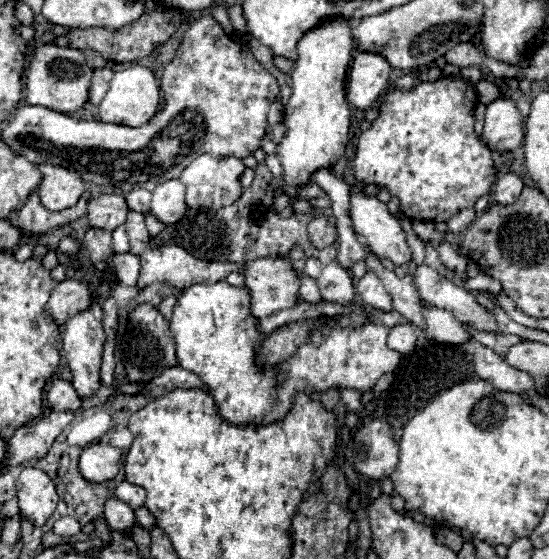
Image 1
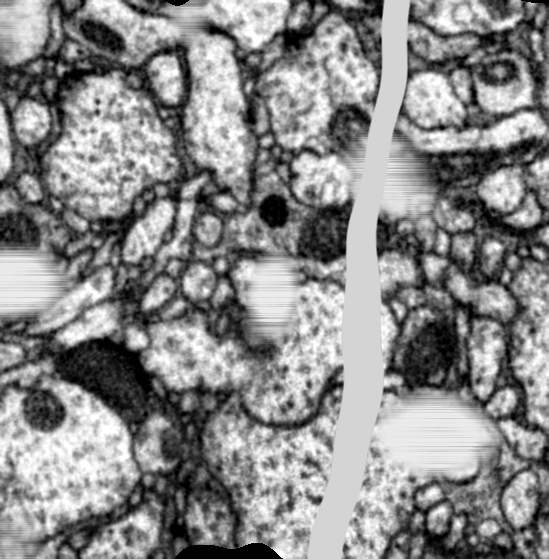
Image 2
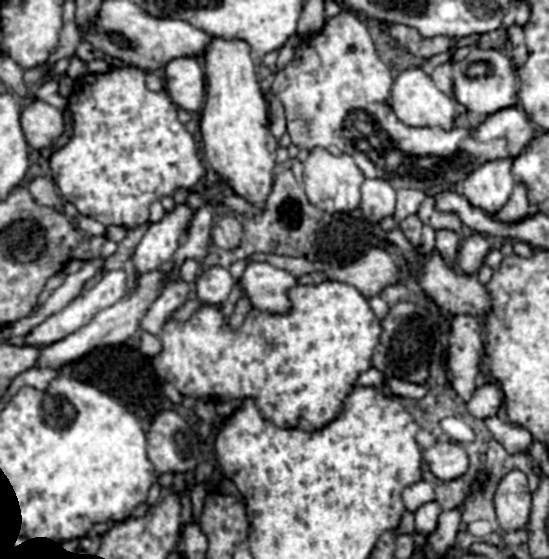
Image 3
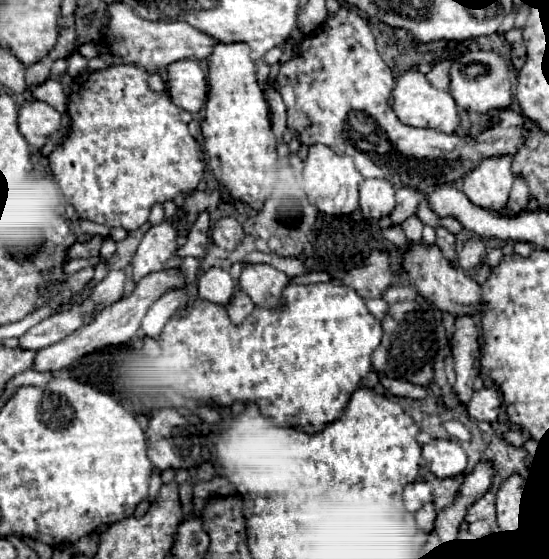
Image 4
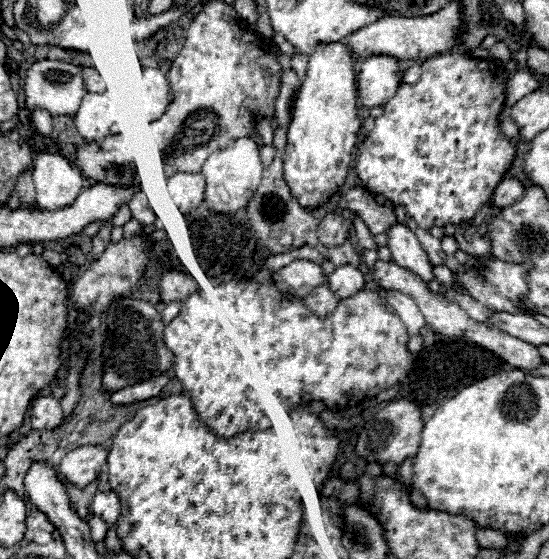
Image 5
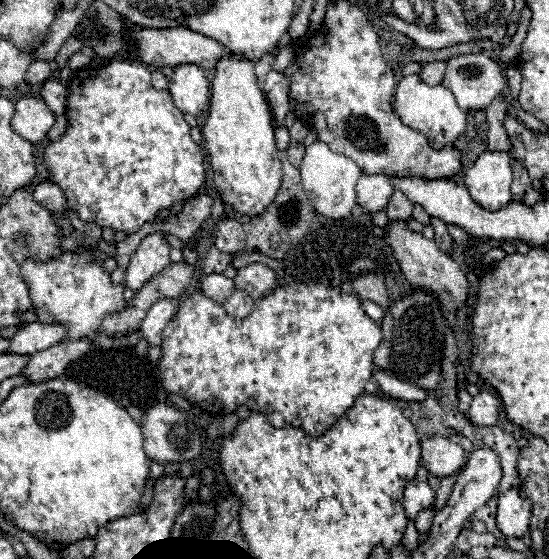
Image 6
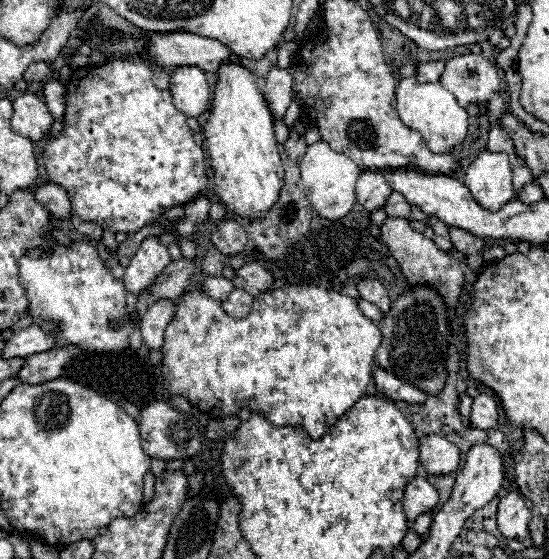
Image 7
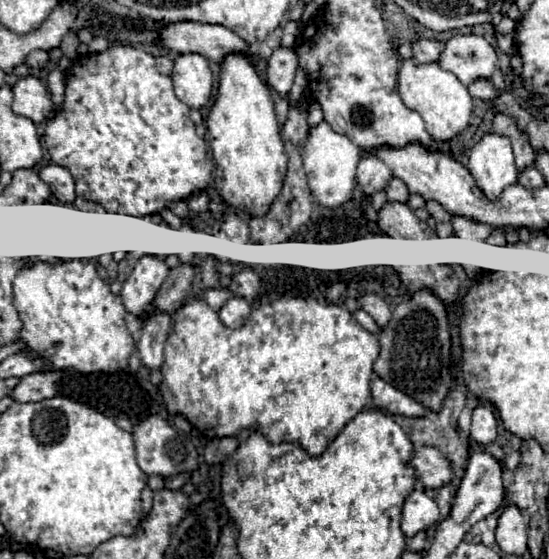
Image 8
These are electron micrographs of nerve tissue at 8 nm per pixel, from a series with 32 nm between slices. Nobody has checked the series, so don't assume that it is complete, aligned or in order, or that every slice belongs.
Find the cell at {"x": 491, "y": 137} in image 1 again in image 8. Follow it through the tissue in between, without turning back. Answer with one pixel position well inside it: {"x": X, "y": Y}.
{"x": 32, "y": 100}

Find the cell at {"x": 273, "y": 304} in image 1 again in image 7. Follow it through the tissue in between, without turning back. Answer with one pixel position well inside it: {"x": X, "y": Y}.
{"x": 252, "y": 277}

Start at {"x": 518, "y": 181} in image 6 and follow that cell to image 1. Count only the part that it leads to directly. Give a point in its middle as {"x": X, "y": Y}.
{"x": 33, "y": 219}

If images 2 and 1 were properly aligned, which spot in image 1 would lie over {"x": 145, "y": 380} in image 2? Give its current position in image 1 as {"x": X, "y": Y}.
{"x": 391, "y": 382}

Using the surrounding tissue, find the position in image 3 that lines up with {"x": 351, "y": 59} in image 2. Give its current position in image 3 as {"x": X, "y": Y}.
{"x": 361, "y": 61}

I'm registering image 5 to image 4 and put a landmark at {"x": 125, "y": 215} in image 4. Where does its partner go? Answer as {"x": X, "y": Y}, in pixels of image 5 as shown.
{"x": 431, "y": 212}

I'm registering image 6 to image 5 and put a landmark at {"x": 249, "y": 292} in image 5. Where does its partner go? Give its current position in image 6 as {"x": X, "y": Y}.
{"x": 304, "y": 294}

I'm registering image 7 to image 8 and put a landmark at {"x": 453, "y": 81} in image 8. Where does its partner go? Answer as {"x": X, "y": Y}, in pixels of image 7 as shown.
{"x": 451, "y": 100}

